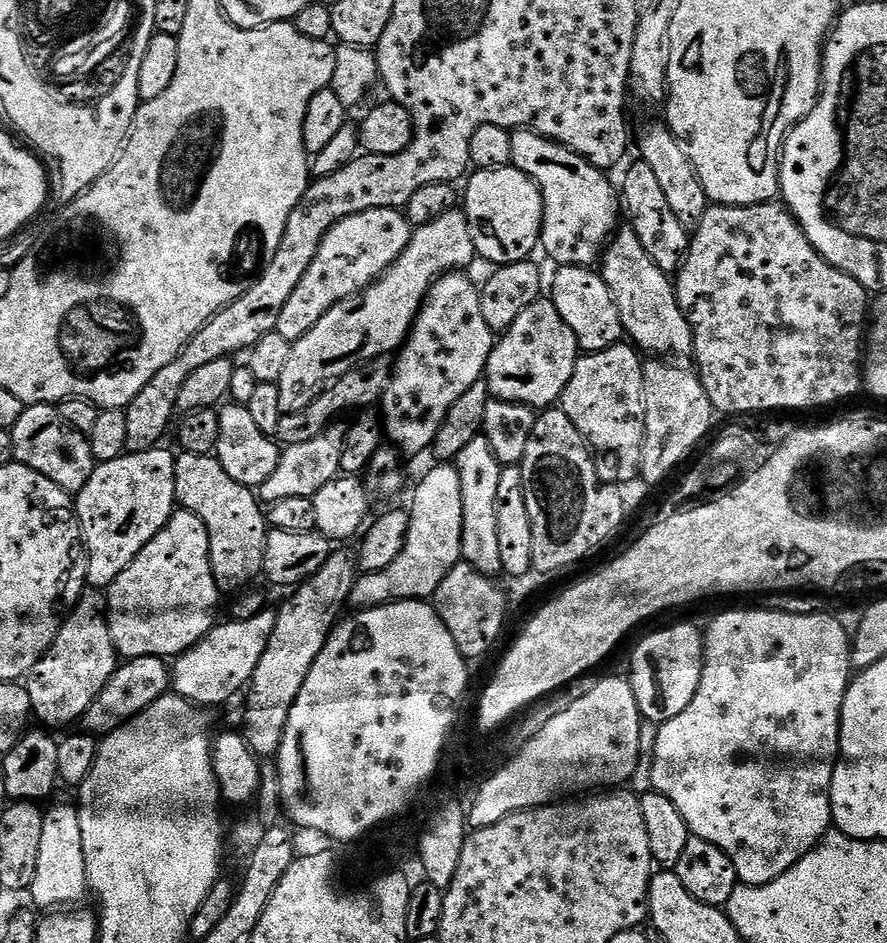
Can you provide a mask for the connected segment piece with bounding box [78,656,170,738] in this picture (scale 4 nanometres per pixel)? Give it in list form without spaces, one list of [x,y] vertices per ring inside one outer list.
[[[133,656],[125,659],[116,672],[102,688],[102,694],[90,702],[86,714],[81,716],[78,724],[88,735],[97,738],[109,736],[128,720],[132,720],[142,710],[146,710],[158,698],[162,698],[170,688],[170,668],[159,656]]]

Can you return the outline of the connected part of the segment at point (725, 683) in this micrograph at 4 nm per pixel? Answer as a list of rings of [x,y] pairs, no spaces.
[[[724,612],[709,622],[708,632],[706,628],[703,637],[704,665],[702,682],[698,682],[698,694],[694,694],[694,702],[690,702],[690,706],[686,706],[678,718],[659,725],[660,733],[652,755],[650,779],[655,791],[670,798],[670,802],[678,806],[678,814],[686,818],[691,835],[706,838],[706,842],[714,842],[714,846],[718,846],[718,850],[722,850],[726,858],[734,862],[739,883],[760,888],[786,874],[786,870],[797,864],[833,827],[830,789],[836,761],[840,758],[840,715],[844,695],[854,672],[850,637],[842,630],[835,615],[799,616],[796,612]]]

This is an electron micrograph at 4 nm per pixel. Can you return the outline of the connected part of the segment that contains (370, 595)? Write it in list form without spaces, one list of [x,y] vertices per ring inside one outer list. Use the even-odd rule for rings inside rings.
[[[448,462],[435,465],[420,480],[420,485],[412,492],[412,508],[407,509],[408,533],[406,542],[402,546],[402,554],[386,566],[386,570],[365,572],[357,575],[354,590],[350,601],[351,607],[356,610],[365,608],[381,608],[383,604],[390,604],[397,600],[422,600],[427,601],[435,597],[438,586],[442,586],[442,578],[454,570],[456,564],[461,563],[462,557],[462,486],[458,482],[456,468]]]

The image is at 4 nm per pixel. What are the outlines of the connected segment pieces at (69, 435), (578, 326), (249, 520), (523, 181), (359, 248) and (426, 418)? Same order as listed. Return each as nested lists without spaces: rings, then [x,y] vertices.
[[[51,404],[27,405],[22,418],[18,418],[10,430],[10,435],[15,463],[24,464],[30,470],[50,478],[50,482],[69,494],[78,493],[82,486],[86,486],[98,463],[92,456],[87,435],[71,428],[60,416],[59,407]]]
[[[560,266],[555,271],[556,277],[550,280],[550,288],[552,284],[550,298],[558,314],[562,314],[562,322],[566,322],[566,326],[574,330],[576,341],[581,349],[585,353],[601,352],[611,344],[621,343],[624,327],[618,318],[618,306],[614,306],[614,298],[610,298],[610,290],[606,286],[603,275],[591,267]]]
[[[180,452],[176,456],[176,503],[183,511],[198,514],[198,518],[206,522],[212,573],[221,593],[239,593],[263,573],[264,547],[270,531],[265,509],[253,489],[234,482],[234,478],[222,470],[215,455]]]
[[[511,166],[481,168],[467,180],[464,192],[462,188],[462,211],[474,238],[477,257],[489,260],[492,266],[529,259],[532,251],[537,251],[544,217],[544,199],[536,183]]]
[[[399,208],[366,210],[362,214],[342,218],[342,222],[335,224],[326,234],[326,238],[322,238],[318,246],[318,254],[314,254],[314,262],[310,262],[310,270],[302,274],[302,282],[294,286],[294,294],[290,294],[286,306],[282,306],[282,314],[278,314],[278,326],[275,332],[290,341],[302,338],[302,334],[310,331],[318,322],[318,318],[326,314],[326,310],[330,310],[347,296],[361,292],[363,288],[376,281],[406,250],[413,231],[413,225],[409,224],[408,217]]]
[[[463,271],[449,272],[441,276],[434,285],[434,295],[430,305],[421,307],[416,315],[414,327],[408,333],[408,339],[399,349],[398,357],[390,373],[390,379],[384,386],[382,393],[382,428],[393,445],[401,453],[424,452],[433,447],[438,426],[446,418],[450,406],[470,390],[470,386],[481,383],[485,375],[488,359],[492,353],[494,334],[490,326],[486,326],[486,318],[482,318],[480,305],[480,288],[472,285],[472,280]]]

